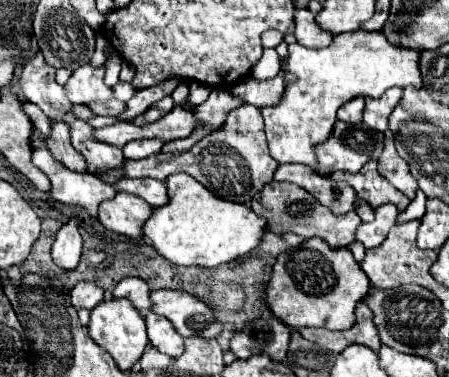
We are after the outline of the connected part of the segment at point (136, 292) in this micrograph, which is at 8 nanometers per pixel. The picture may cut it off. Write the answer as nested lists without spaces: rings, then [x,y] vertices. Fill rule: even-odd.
[[[124,278],[114,288],[114,298],[128,298],[138,310],[152,308],[150,286],[142,278]]]

